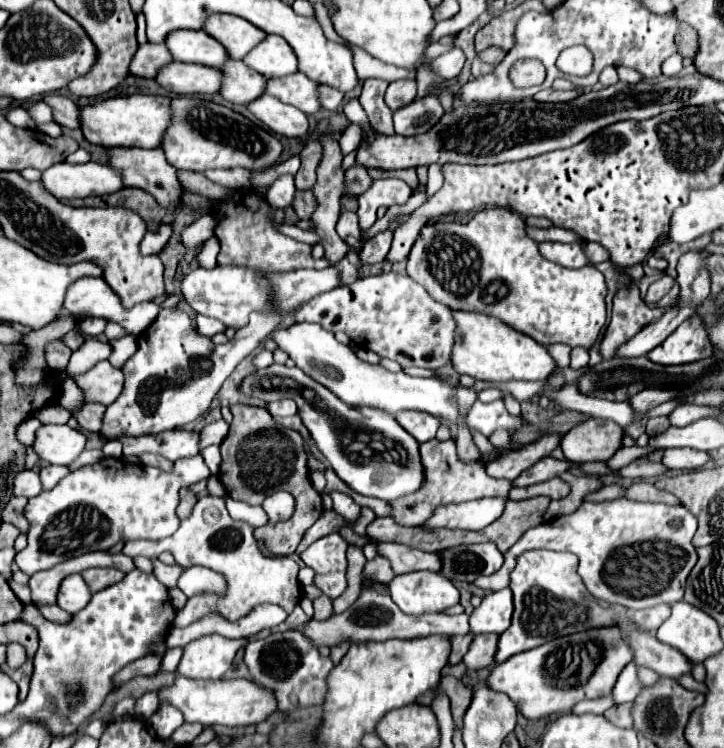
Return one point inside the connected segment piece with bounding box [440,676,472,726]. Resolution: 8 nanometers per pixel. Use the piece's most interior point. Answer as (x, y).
(460, 696)

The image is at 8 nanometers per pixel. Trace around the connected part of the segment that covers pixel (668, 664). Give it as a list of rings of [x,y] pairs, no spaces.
[[[634,634],[632,646],[636,646],[636,662],[640,666],[652,668],[660,676],[680,678],[684,674],[692,674],[692,662],[684,658],[676,648],[660,642],[654,634]]]

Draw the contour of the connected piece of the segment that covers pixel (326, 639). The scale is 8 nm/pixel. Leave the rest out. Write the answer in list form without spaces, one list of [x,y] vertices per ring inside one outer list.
[[[362,588],[362,594],[358,598],[358,602],[354,602],[354,606],[350,606],[344,614],[340,614],[340,618],[330,616],[328,620],[320,622],[320,620],[312,620],[306,628],[304,634],[308,634],[308,638],[314,640],[316,646],[326,644],[326,646],[336,646],[344,640],[352,640],[352,642],[368,642],[368,640],[388,640],[388,638],[424,638],[428,634],[470,634],[470,624],[468,624],[468,614],[460,614],[460,616],[450,616],[450,614],[422,614],[422,616],[406,616],[404,612],[400,612],[400,608],[394,606],[394,602],[390,600],[390,596],[382,596],[374,590]]]

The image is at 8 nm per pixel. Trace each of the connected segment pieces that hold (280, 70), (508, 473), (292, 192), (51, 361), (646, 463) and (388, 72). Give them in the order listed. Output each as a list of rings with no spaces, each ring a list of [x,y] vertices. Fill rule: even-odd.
[[[268,34],[252,54],[248,54],[246,62],[252,70],[264,74],[266,78],[284,78],[298,72],[298,58],[290,44],[282,36]]]
[[[542,436],[536,440],[536,444],[528,444],[520,450],[514,450],[506,456],[498,456],[492,462],[486,464],[486,474],[492,478],[504,478],[504,480],[514,480],[518,478],[520,472],[536,464],[540,458],[548,456],[556,446],[560,438],[558,436]]]
[[[292,176],[278,178],[266,192],[266,200],[276,208],[292,206],[294,196],[296,196],[296,188],[294,188],[294,178]]]
[[[55,340],[47,344],[46,350],[44,350],[44,356],[46,356],[46,362],[48,366],[54,370],[64,370],[68,366],[68,360],[70,360],[70,354],[72,350],[66,348],[66,345]]]
[[[646,454],[646,456],[632,460],[624,468],[620,468],[618,476],[622,476],[622,478],[656,478],[656,476],[662,476],[666,470],[668,468],[662,462],[652,462],[652,460],[648,460],[648,454]]]
[[[348,44],[352,56],[354,56],[354,68],[358,72],[360,80],[366,80],[370,76],[378,76],[378,78],[388,78],[388,82],[400,80],[400,78],[416,78],[416,74],[408,74],[408,70],[400,70],[396,66],[388,66],[376,58],[372,58],[370,54],[366,54],[362,48]]]

